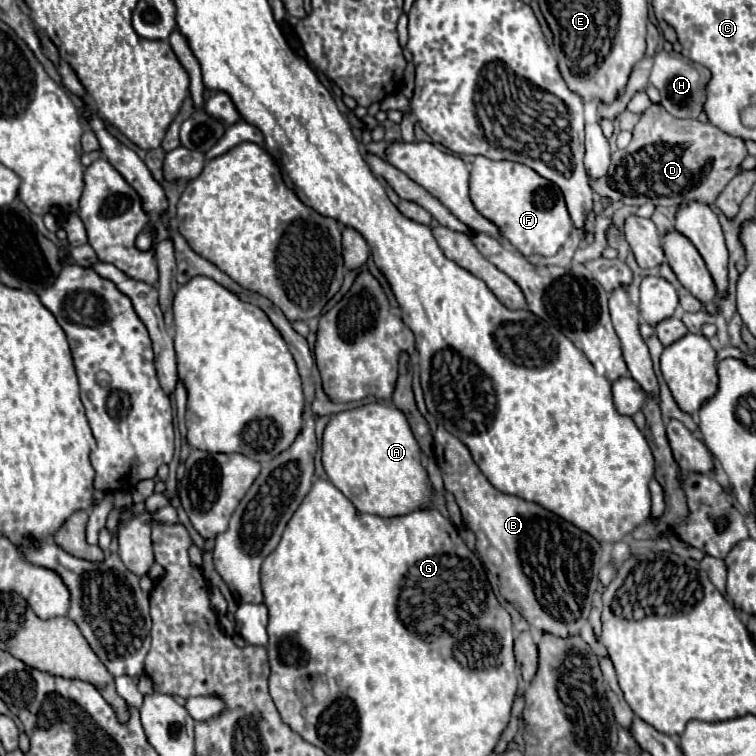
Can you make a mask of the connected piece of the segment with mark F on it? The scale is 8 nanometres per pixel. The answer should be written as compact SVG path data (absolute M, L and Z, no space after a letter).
M475 156L471 164L471 200L523 256L553 256L573 230L561 190L519 162L495 162L485 156Z

